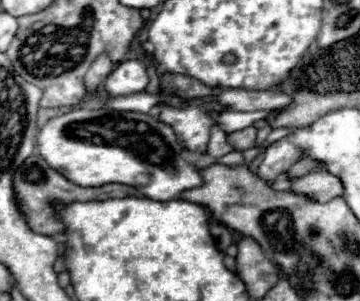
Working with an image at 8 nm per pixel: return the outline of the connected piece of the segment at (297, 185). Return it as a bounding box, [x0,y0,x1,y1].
[290,170,342,202]

